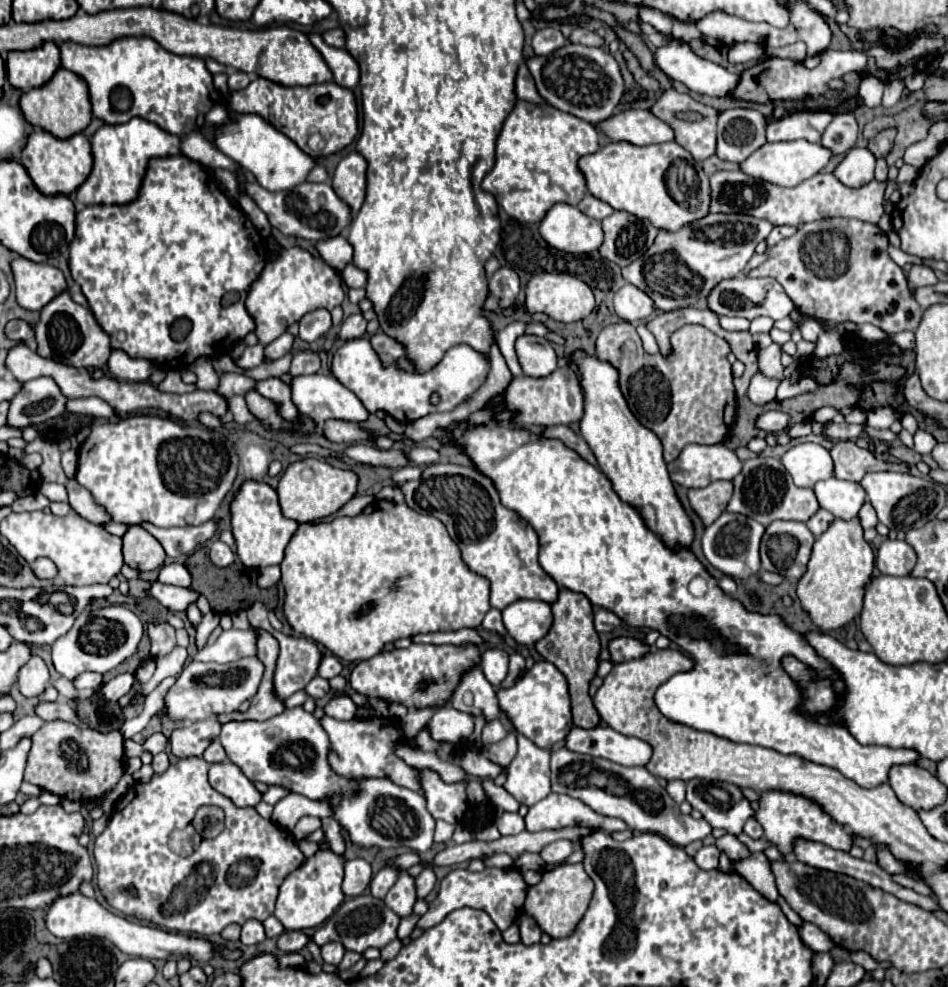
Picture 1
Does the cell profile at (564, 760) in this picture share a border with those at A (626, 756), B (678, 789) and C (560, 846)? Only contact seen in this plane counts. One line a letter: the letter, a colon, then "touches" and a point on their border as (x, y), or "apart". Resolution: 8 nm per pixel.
A: touches (601, 757)
B: touches (669, 794)
C: apart

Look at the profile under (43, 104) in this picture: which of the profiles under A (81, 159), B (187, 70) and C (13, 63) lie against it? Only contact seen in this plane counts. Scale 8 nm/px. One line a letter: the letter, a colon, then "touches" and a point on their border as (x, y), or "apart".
A: touches (56, 136)
B: touches (84, 82)
C: touches (42, 83)

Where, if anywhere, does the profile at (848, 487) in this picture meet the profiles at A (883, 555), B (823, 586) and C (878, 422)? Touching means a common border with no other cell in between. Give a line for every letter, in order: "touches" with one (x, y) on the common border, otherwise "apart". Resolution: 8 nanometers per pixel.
A: apart
B: touches (844, 519)
C: apart

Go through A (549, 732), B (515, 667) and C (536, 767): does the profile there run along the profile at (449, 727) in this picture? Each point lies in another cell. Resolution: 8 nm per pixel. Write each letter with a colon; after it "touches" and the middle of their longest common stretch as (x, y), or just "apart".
A: apart
B: apart
C: apart

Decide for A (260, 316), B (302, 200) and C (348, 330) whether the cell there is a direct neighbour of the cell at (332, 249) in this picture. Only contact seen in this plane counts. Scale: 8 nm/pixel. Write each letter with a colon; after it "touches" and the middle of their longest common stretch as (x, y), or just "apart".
A: touches (329, 264)
B: touches (329, 236)
C: apart

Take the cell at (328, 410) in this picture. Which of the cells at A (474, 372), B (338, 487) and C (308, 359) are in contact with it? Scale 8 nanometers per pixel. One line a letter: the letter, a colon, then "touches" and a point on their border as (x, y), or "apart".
A: touches (352, 392)
B: apart
C: touches (305, 374)

